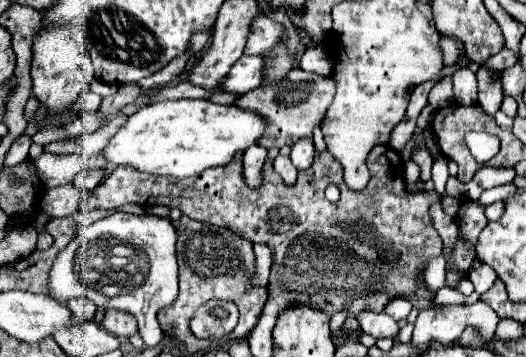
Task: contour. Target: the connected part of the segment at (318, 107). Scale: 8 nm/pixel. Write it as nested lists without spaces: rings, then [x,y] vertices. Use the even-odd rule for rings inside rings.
[[[293,68],[293,70],[289,70],[289,76],[285,76],[285,80],[279,80],[275,86],[271,86],[271,84],[259,86],[259,88],[243,94],[235,102],[235,106],[255,110],[269,120],[269,128],[265,130],[263,138],[259,140],[261,146],[283,148],[285,144],[291,146],[301,138],[311,138],[313,130],[321,128],[321,124],[325,120],[325,112],[329,110],[329,102],[333,102],[333,96],[335,96],[335,80],[331,76],[325,78],[319,74],[305,72],[301,68]]]

